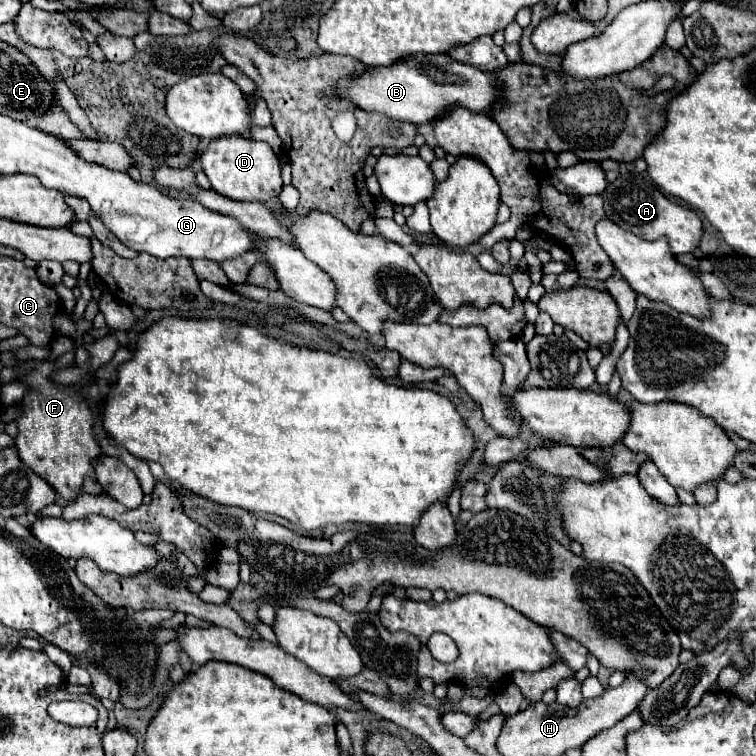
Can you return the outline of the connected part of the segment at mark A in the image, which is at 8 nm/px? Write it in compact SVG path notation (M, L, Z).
M625 173L617 181L609 183L609 187L603 191L601 197L605 199L607 217L615 225L623 227L625 231L631 231L633 235L649 239L649 241L667 237L671 251L675 255L693 253L699 247L699 241L703 235L703 223L701 223L699 215L695 211L685 209L679 203L673 203L671 199L667 199L649 177L639 175L639 173Z

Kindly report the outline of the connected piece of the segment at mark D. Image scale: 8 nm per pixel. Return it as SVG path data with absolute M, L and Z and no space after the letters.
M221 137L209 141L207 149L201 153L201 167L211 181L211 189L223 197L235 201L259 201L267 203L279 197L283 189L279 159L267 143L259 143L247 137Z

